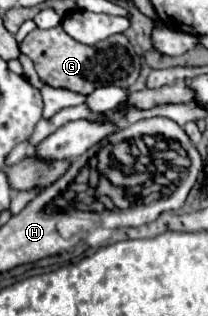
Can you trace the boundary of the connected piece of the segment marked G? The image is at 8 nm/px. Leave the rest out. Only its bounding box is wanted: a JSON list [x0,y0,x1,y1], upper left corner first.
[21,26,141,96]

